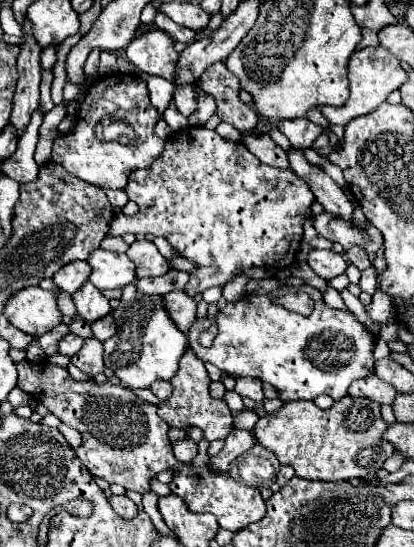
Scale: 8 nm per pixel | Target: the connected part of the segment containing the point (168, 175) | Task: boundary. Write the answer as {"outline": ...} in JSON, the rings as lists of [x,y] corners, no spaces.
{"outline":[[[188,126],[186,130],[180,130],[180,132],[174,132],[172,138],[166,140],[164,144],[164,150],[162,154],[152,162],[150,168],[144,168],[144,170],[134,170],[128,178],[128,184],[126,184],[126,194],[130,200],[134,200],[138,204],[138,214],[136,216],[124,216],[124,214],[118,214],[114,218],[114,222],[110,224],[110,236],[122,236],[126,232],[132,232],[132,234],[142,234],[142,236],[164,236],[170,246],[178,252],[180,258],[186,258],[190,260],[192,264],[196,264],[196,270],[190,272],[190,280],[188,284],[184,286],[184,292],[188,296],[198,296],[202,294],[206,288],[212,288],[212,286],[224,286],[228,284],[230,280],[234,280],[240,272],[248,270],[248,268],[288,268],[294,264],[296,260],[296,254],[298,254],[298,246],[300,246],[300,240],[304,236],[304,230],[302,230],[302,224],[304,224],[304,216],[310,212],[310,204],[314,202],[314,194],[312,190],[308,188],[306,182],[302,182],[292,170],[274,170],[262,162],[258,162],[258,158],[242,144],[242,142],[228,142],[224,140],[216,130],[208,130],[204,126]]]}

